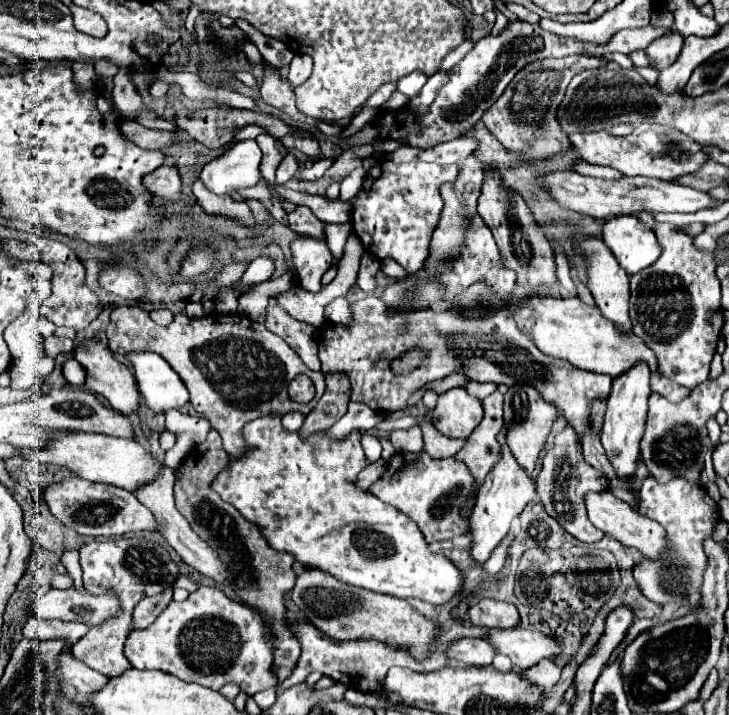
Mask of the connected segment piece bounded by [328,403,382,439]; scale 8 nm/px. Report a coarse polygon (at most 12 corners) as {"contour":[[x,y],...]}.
{"contour":[[350,403],[348,413],[328,429],[332,439],[372,431],[382,415]]}

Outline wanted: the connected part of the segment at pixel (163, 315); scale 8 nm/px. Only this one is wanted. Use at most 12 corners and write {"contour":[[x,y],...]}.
{"contour":[[150,311],[150,319],[162,327],[170,325],[172,311]]}

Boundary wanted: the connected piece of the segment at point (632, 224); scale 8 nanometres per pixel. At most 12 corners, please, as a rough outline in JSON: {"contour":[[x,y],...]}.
{"contour":[[636,215],[608,219],[604,243],[630,275],[662,253]]}

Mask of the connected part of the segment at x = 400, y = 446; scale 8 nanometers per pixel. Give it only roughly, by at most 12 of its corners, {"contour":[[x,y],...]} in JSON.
{"contour":[[418,427],[392,431],[396,451],[420,451],[422,431]]}

